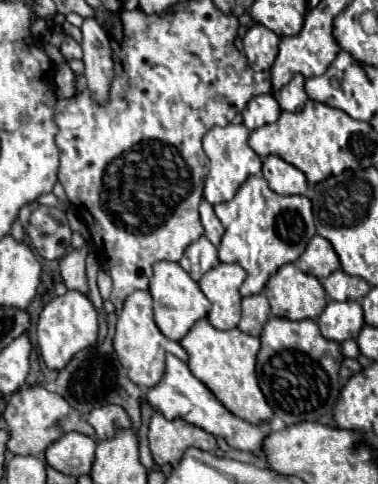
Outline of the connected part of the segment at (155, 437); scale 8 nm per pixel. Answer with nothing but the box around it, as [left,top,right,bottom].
[150,412,218,466]

